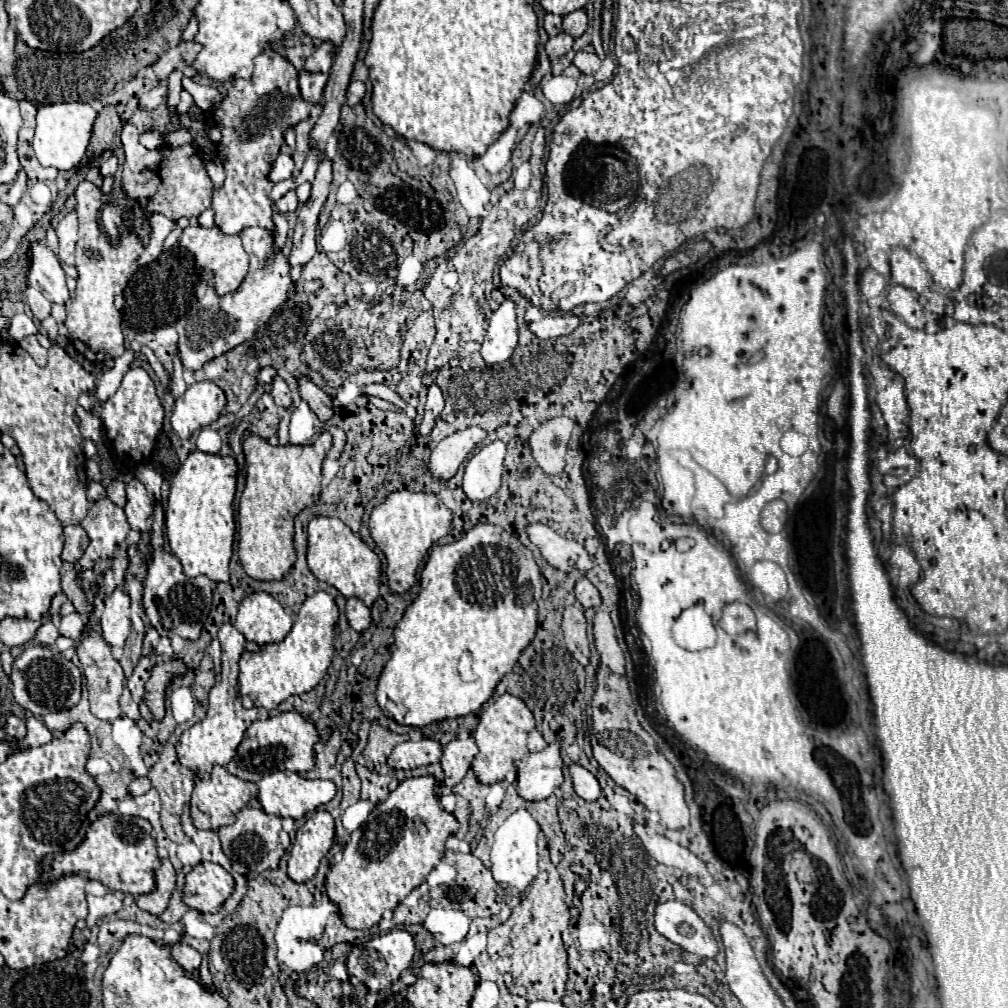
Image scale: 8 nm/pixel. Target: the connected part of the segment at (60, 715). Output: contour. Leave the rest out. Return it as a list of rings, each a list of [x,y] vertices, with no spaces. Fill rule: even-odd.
[[[56,710],[42,716],[44,724],[50,731],[59,731],[61,736],[68,728],[70,710]]]

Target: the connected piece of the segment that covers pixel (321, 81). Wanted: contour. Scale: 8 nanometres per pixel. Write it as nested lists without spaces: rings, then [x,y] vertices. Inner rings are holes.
[[[302,70],[300,72],[300,92],[302,92],[304,100],[320,102],[326,82],[328,82],[328,74],[322,74],[322,72],[304,72]]]

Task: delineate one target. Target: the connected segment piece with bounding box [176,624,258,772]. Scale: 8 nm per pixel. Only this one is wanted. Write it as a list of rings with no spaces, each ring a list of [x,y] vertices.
[[[224,624],[218,632],[218,640],[222,644],[222,680],[210,690],[210,706],[206,718],[194,724],[192,728],[184,730],[176,748],[180,754],[180,762],[196,772],[210,772],[214,764],[222,764],[222,766],[228,764],[228,760],[236,756],[236,750],[244,740],[244,732],[258,716],[256,708],[246,710],[242,706],[240,690],[238,690],[238,660],[244,652],[246,638],[232,624]]]

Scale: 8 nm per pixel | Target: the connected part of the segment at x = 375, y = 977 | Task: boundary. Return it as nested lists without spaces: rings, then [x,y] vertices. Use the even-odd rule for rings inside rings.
[[[392,930],[388,934],[382,934],[362,946],[352,948],[352,952],[348,954],[348,974],[352,978],[362,980],[368,990],[380,992],[390,988],[392,982],[398,980],[398,976],[412,964],[412,956],[414,956],[414,938],[410,932],[404,930]]]

